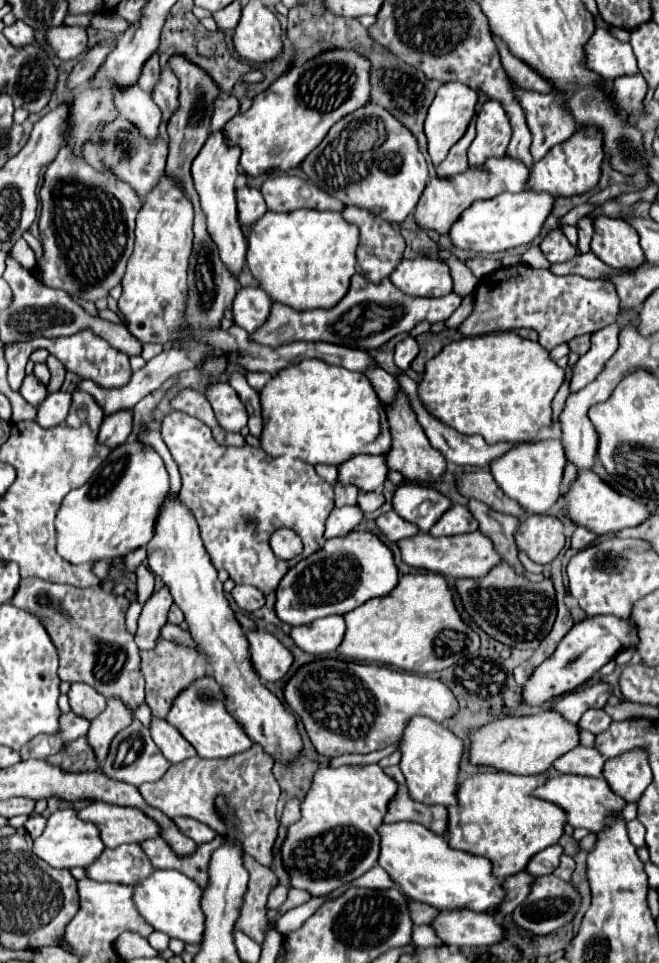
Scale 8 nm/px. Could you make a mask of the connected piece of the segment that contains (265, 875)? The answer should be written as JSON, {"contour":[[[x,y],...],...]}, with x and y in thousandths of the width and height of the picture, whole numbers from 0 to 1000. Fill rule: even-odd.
{"contour":[[[369,888],[369,896],[378,904],[378,919],[375,927],[369,929],[369,940],[363,944],[363,956],[357,958],[357,967],[369,967],[387,979],[399,981],[411,965],[405,954],[405,931],[420,921],[423,913],[417,904],[393,898],[378,888]]]}

